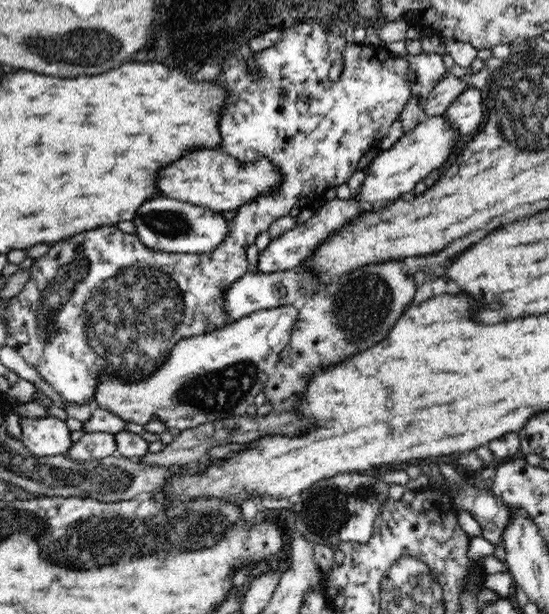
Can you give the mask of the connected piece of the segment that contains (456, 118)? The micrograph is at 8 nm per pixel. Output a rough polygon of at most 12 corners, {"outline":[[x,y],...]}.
{"outline":[[470,86],[445,111],[457,135],[485,120],[480,89]]}

